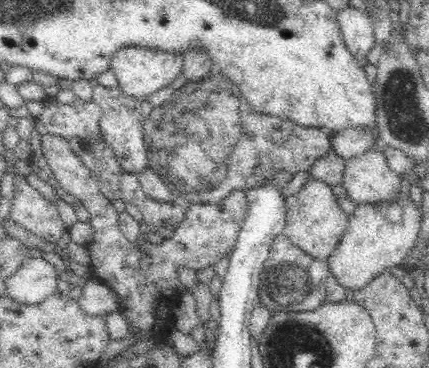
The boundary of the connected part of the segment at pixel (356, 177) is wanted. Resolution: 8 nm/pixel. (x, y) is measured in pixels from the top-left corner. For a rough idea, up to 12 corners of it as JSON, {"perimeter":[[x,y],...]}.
{"perimeter":[[380,151],[345,160],[347,197],[377,204],[400,195]]}

